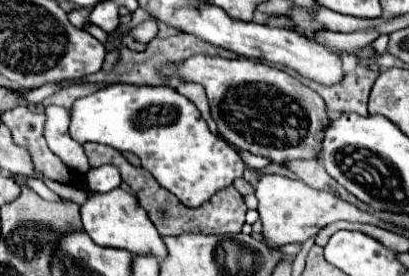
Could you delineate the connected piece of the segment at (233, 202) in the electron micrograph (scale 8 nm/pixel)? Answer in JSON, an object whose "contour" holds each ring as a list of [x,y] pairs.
{"contour":[[[89,142],[89,146],[83,146],[83,148],[89,158],[91,168],[99,168],[103,164],[113,164],[121,170],[123,182],[127,182],[131,186],[131,190],[137,194],[141,208],[147,212],[149,220],[155,224],[155,228],[161,236],[177,236],[177,234],[185,234],[185,232],[199,232],[199,234],[237,234],[237,232],[241,232],[241,228],[245,224],[247,206],[243,202],[243,196],[233,186],[217,190],[213,194],[213,198],[207,200],[205,204],[201,204],[199,208],[187,208],[169,190],[159,186],[159,182],[145,168],[131,166],[119,150],[115,150],[111,146],[103,146],[103,144],[91,144],[91,142]]]}

